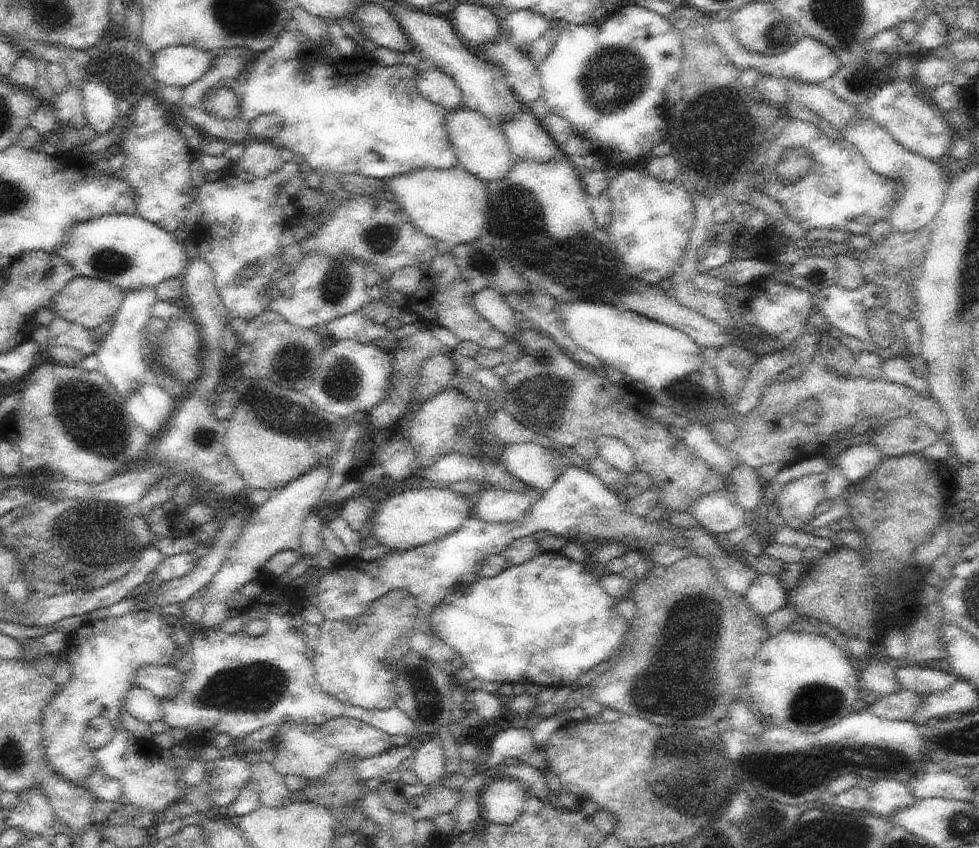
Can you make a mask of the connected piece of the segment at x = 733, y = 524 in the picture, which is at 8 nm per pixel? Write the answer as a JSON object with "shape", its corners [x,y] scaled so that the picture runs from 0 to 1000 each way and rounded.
{"shape":[[[734,578],[714,585],[704,597],[704,606],[724,625],[726,632],[745,630],[761,618],[759,601],[753,594],[753,583],[749,578]]]}

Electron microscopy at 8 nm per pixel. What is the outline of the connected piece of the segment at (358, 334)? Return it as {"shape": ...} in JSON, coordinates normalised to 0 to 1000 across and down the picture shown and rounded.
{"shape":[[[367,368],[342,375],[342,377],[334,380],[332,387],[342,401],[363,401],[369,406],[375,406],[375,403],[387,403],[389,406],[395,396],[393,382],[379,380],[379,377],[371,375]]]}

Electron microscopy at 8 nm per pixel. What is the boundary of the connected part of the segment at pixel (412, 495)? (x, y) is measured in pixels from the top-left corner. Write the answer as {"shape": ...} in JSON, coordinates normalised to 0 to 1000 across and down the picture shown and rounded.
{"shape":[[[426,575],[426,578],[412,578],[401,580],[395,585],[379,620],[379,632],[387,637],[387,644],[395,644],[406,651],[424,649],[438,639],[446,639],[475,620],[477,611],[483,611],[483,590],[473,587],[473,583],[465,583],[455,575]]]}

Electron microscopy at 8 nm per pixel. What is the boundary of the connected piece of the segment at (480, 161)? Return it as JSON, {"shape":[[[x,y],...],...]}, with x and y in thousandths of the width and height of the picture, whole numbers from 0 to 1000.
{"shape":[[[469,125],[467,130],[459,132],[455,139],[455,153],[459,158],[459,167],[461,175],[465,179],[465,186],[469,191],[469,196],[483,205],[485,210],[489,210],[491,215],[506,215],[506,212],[514,212],[520,200],[524,200],[524,191],[526,184],[520,179],[518,165],[516,165],[516,156],[512,149],[504,149],[493,134],[479,130],[475,125]]]}

